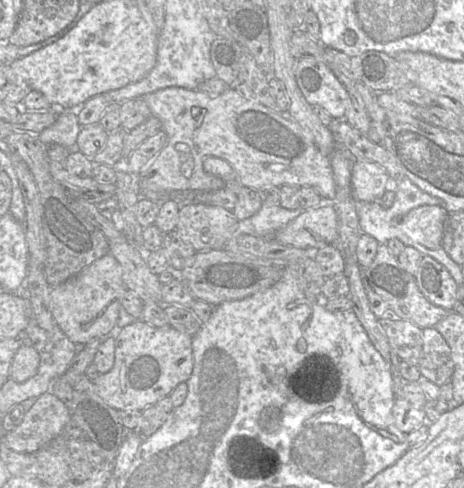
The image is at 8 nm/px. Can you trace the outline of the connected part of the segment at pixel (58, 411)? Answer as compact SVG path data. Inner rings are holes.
M49 391L36 398L15 429L2 433L2 441L17 452L35 452L59 435L70 420L69 409Z

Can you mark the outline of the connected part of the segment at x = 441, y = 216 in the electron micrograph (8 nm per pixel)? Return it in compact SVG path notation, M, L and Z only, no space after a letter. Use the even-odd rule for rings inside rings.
M439 205L411 209L399 220L399 229L413 241L429 249L441 247L447 210Z

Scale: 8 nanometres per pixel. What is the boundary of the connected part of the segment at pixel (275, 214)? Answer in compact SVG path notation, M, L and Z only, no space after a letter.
M263 201L259 211L251 217L239 221L237 232L258 237L270 237L303 211L302 208L289 210L280 204L270 204Z

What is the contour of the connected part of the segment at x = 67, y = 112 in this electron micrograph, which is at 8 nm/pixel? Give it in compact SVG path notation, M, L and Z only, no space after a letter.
M78 106L64 108L57 111L58 118L54 124L38 134L38 138L44 144L60 144L67 148L75 148L77 136L82 128L77 113Z

